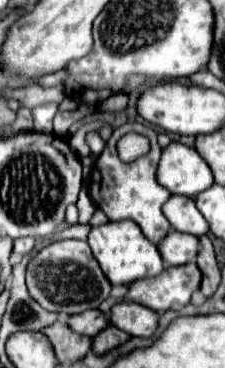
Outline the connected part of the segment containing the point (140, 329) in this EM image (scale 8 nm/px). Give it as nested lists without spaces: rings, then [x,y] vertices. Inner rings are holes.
[[[116,303],[112,307],[112,315],[114,317],[110,317],[110,321],[114,321],[118,329],[134,337],[150,337],[158,327],[158,313],[138,303]]]

